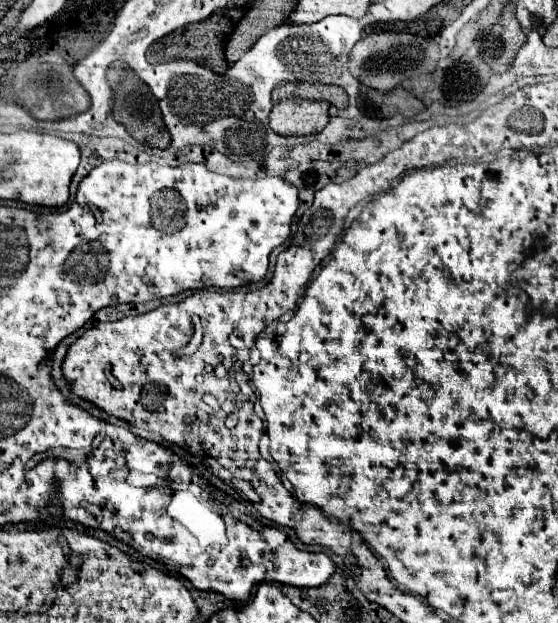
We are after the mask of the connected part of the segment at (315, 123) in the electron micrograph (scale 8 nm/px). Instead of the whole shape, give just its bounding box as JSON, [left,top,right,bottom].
[270,99,328,135]

